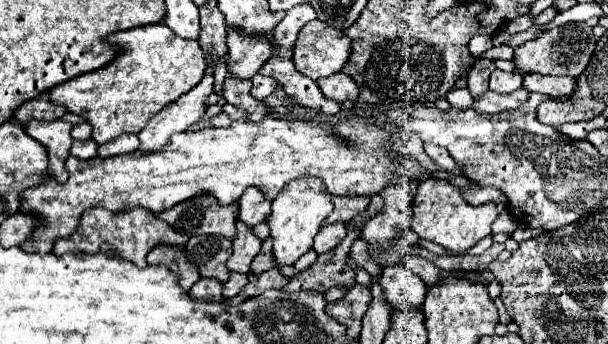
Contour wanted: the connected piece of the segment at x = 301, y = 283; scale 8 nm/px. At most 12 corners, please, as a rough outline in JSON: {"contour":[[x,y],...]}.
{"contour":[[350,227],[338,247],[298,271],[286,291],[354,285],[346,257],[360,229]]}

